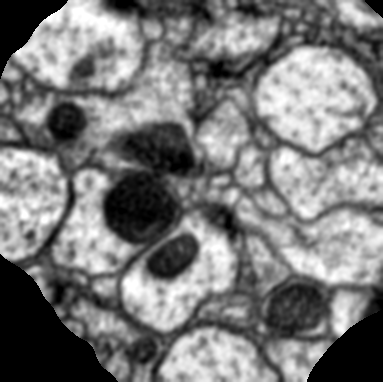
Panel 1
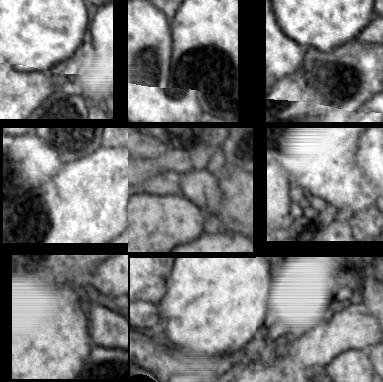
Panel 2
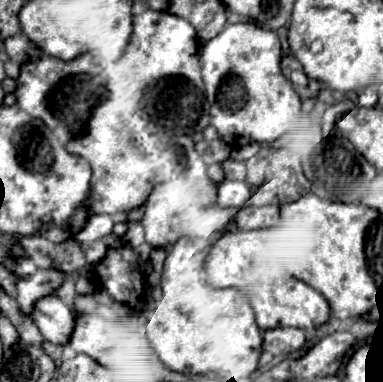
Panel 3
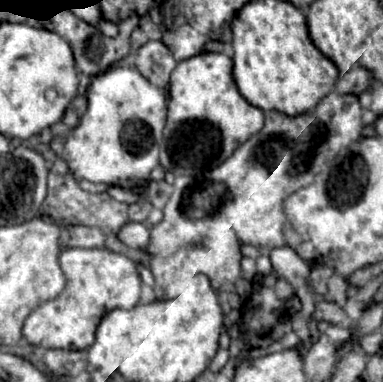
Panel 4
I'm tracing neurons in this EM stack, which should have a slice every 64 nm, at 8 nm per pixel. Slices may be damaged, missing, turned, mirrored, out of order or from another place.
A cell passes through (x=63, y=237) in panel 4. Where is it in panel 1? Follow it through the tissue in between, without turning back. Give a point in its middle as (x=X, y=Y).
(x=267, y=198)

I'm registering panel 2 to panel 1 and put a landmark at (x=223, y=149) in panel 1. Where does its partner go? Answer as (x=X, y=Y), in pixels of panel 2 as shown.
(x=238, y=185)

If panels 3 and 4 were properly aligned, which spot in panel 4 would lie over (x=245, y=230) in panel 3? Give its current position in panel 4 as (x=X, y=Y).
(x=104, y=250)

